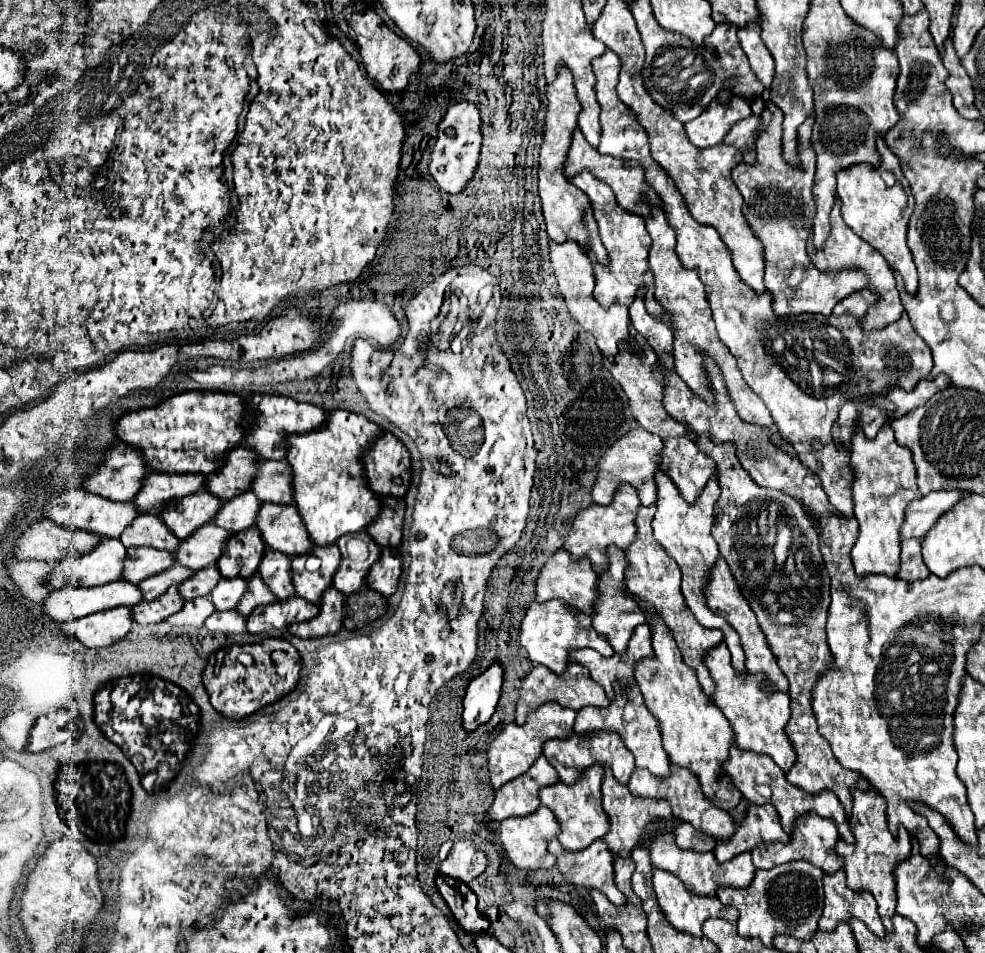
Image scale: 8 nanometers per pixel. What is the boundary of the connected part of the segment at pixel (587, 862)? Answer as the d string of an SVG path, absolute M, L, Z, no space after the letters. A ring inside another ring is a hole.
M554 838L548 846L548 852L552 852L558 860L558 870L566 876L566 880L574 886L584 886L588 890L600 890L606 894L606 898L616 904L624 906L626 896L616 888L614 882L614 868L612 868L612 854L608 846L604 846L602 840L592 842L592 846L576 852L566 854L560 842ZM562 864L562 868L560 868Z

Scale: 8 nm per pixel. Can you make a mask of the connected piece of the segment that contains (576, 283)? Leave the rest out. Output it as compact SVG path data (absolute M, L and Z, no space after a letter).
M566 240L562 244L550 242L550 258L552 258L552 266L554 266L554 274L558 278L558 286L560 286L560 294L564 296L570 314L578 320L578 324L586 330L590 330L594 334L594 338L598 340L598 344L602 340L608 340L610 336L614 336L618 342L628 342L632 346L638 348L636 340L630 334L630 316L628 316L628 308L626 306L610 306L610 308L600 308L600 304L594 300L594 286L596 286L596 276L594 276L594 268L592 268L592 260L590 256L574 242L574 240Z

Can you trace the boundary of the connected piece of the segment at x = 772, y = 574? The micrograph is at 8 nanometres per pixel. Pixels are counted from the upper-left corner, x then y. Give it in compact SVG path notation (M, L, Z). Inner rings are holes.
M702 436L698 440L698 448L706 456L710 456L720 470L718 482L722 494L714 510L714 540L718 542L720 554L728 562L730 572L738 582L738 588L758 616L760 628L766 634L774 656L778 658L780 670L790 682L792 718L786 726L786 734L792 740L798 758L786 778L790 784L810 794L832 790L840 798L846 810L846 818L850 820L854 800L850 788L872 790L872 784L862 774L840 766L840 762L832 754L830 744L824 742L826 738L818 734L816 716L812 712L812 690L818 678L834 664L824 630L830 606L830 578L820 552L818 534L806 518L804 508L792 496L782 494L782 490L760 488L756 486L756 482L752 482L752 478L748 478L748 472L740 466L736 458L736 446L732 446L730 442L714 444ZM772 510L778 510L778 522L784 520L792 536L792 544L784 552L772 548ZM778 612L792 614L794 620L784 624L778 620Z

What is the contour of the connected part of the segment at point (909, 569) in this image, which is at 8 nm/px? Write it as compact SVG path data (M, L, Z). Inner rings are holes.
M910 538L902 542L902 564L900 564L900 578L902 580L922 580L930 576L922 560L922 538Z

